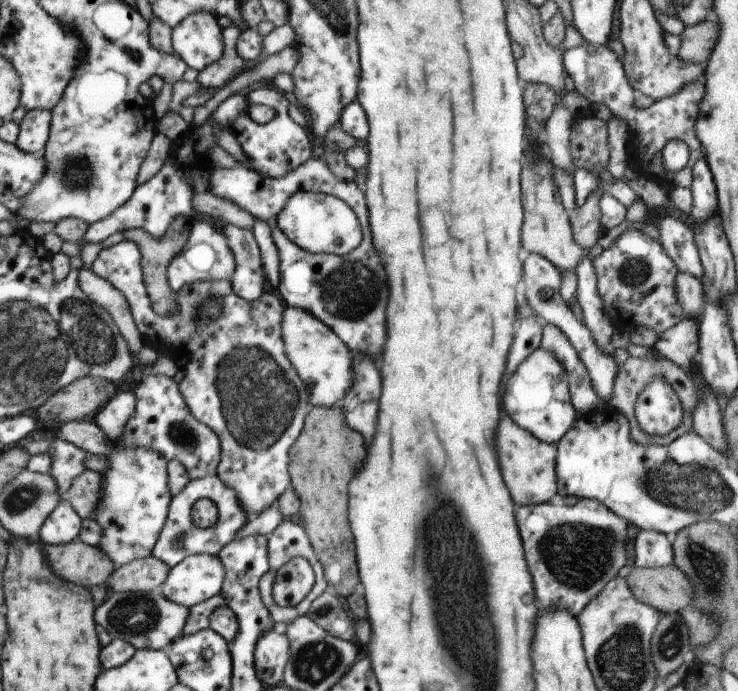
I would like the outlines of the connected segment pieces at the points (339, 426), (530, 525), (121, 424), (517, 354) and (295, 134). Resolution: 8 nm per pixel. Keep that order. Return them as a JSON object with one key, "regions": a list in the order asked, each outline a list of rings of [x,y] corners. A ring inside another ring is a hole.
{"regions":[[[[337,406],[311,408],[303,422],[301,434],[295,438],[289,450],[289,458],[291,458],[289,486],[295,490],[299,498],[297,522],[305,528],[309,536],[313,552],[323,566],[323,576],[327,580],[327,586],[341,596],[347,596],[357,584],[353,538],[347,524],[345,486],[351,480],[353,472],[359,468],[359,462],[363,462],[363,456],[365,456],[365,448],[361,436],[345,426],[343,414]]],[[[579,500],[573,506],[537,504],[533,512],[531,506],[519,506],[513,514],[541,608],[561,606],[577,618],[587,602],[591,602],[625,564],[623,546],[625,538],[631,538],[633,528],[597,500]]],[[[117,390],[105,402],[105,406],[101,406],[99,412],[91,418],[109,440],[111,452],[105,456],[99,502],[89,518],[95,520],[101,528],[101,538],[95,548],[99,548],[111,560],[115,570],[129,562],[151,556],[171,504],[165,456],[149,448],[125,448],[121,444],[121,438],[125,434],[133,410],[135,410],[135,394]]],[[[527,316],[519,322],[519,328],[513,336],[511,350],[507,354],[505,374],[515,372],[519,362],[523,362],[527,354],[533,354],[541,346],[541,334],[543,334],[543,322],[537,316]]],[[[259,86],[257,90],[251,90],[247,94],[247,100],[249,100],[249,104],[255,104],[255,106],[269,106],[269,110],[273,110],[273,114],[275,114],[263,126],[253,122],[249,116],[241,116],[229,130],[235,136],[237,144],[241,146],[243,154],[247,156],[247,160],[251,162],[251,166],[255,168],[255,172],[277,180],[277,178],[283,178],[285,174],[289,174],[291,170],[295,170],[297,166],[305,164],[311,158],[309,140],[305,136],[305,128],[299,126],[297,122],[293,122],[289,116],[289,106],[291,106],[289,94],[283,94],[273,86],[265,86],[265,88]]]]}

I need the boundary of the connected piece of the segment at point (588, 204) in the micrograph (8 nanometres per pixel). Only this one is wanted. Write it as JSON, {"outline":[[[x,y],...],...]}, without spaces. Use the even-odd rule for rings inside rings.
{"outline":[[[593,192],[587,196],[585,204],[575,208],[569,214],[569,228],[573,230],[575,242],[585,250],[593,248],[597,240],[603,236],[603,226],[601,226],[601,210],[599,210],[599,200],[603,198],[601,192]]]}

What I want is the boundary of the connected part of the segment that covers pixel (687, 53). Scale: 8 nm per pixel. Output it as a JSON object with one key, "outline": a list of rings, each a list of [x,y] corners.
{"outline":[[[705,20],[699,26],[687,26],[679,34],[681,46],[675,58],[679,58],[685,64],[701,66],[707,60],[715,38],[717,38],[717,26],[713,20]]]}

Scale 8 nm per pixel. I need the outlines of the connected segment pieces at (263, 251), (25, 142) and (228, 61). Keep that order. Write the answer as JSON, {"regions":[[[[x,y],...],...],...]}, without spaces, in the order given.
{"regions":[[[[255,220],[251,228],[255,242],[259,246],[259,258],[263,266],[263,278],[265,278],[265,292],[273,292],[279,286],[279,252],[271,238],[271,228],[265,220]]],[[[49,110],[27,112],[19,124],[19,136],[15,142],[19,152],[41,156],[41,152],[45,150],[47,138],[49,138],[49,124],[51,124]]],[[[229,26],[229,28],[221,30],[221,36],[223,36],[223,54],[221,54],[221,58],[217,62],[213,62],[211,66],[207,66],[205,70],[201,70],[197,74],[197,82],[201,84],[201,90],[213,90],[213,92],[217,92],[221,86],[225,86],[229,80],[233,80],[235,74],[241,74],[243,70],[253,68],[235,50],[235,44],[237,44],[237,38],[239,38],[241,32],[243,30],[239,30],[235,26]]]]}

